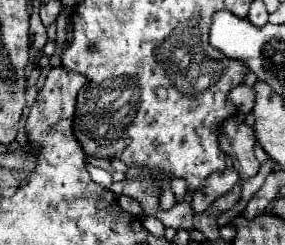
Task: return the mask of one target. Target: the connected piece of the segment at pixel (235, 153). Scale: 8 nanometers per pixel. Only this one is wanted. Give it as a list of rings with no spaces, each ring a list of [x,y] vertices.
[[[236,116],[224,120],[218,132],[218,144],[220,150],[232,158],[234,170],[240,174],[242,180],[252,178],[258,172],[260,164],[254,158],[256,138],[252,128],[248,128],[242,120],[238,120]]]

